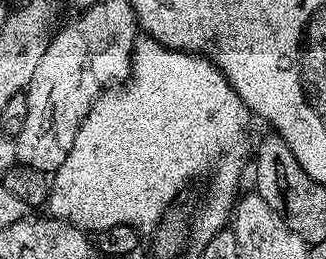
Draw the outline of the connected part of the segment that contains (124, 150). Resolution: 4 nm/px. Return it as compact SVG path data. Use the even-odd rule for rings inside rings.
M139 35L135 38L135 52L129 61L129 77L130 73L131 82L128 83L127 89L121 90L120 93L104 92L85 115L85 119L77 131L77 139L73 139L73 147L69 150L69 155L65 155L65 163L61 163L61 167L57 167L51 177L51 194L47 200L46 208L52 218L65 221L69 225L75 225L78 229L91 235L98 235L103 229L116 227L117 224L127 224L138 231L151 228L154 230L167 217L172 206L176 204L175 196L194 177L199 177L202 173L211 173L211 186L207 189L207 206L203 209L203 222L199 225L200 242L206 243L232 220L235 202L241 193L239 180L243 177L243 160L246 159L247 153L249 157L249 145L247 149L249 114L245 103L237 95L237 91L233 91L233 87L225 79L222 71L206 57L198 53L182 53L179 49L170 49L146 35Z

